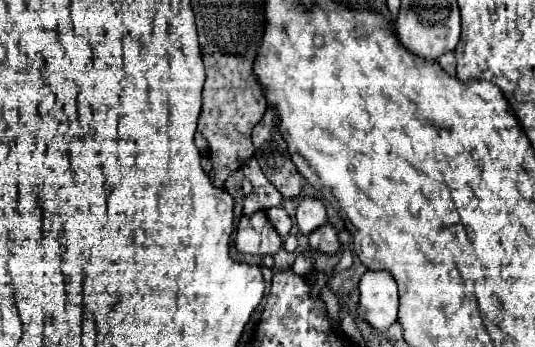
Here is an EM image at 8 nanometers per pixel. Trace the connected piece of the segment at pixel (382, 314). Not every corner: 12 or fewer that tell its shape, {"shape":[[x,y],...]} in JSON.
{"shape":[[388,271],[360,277],[358,317],[372,329],[396,323],[398,285]]}

